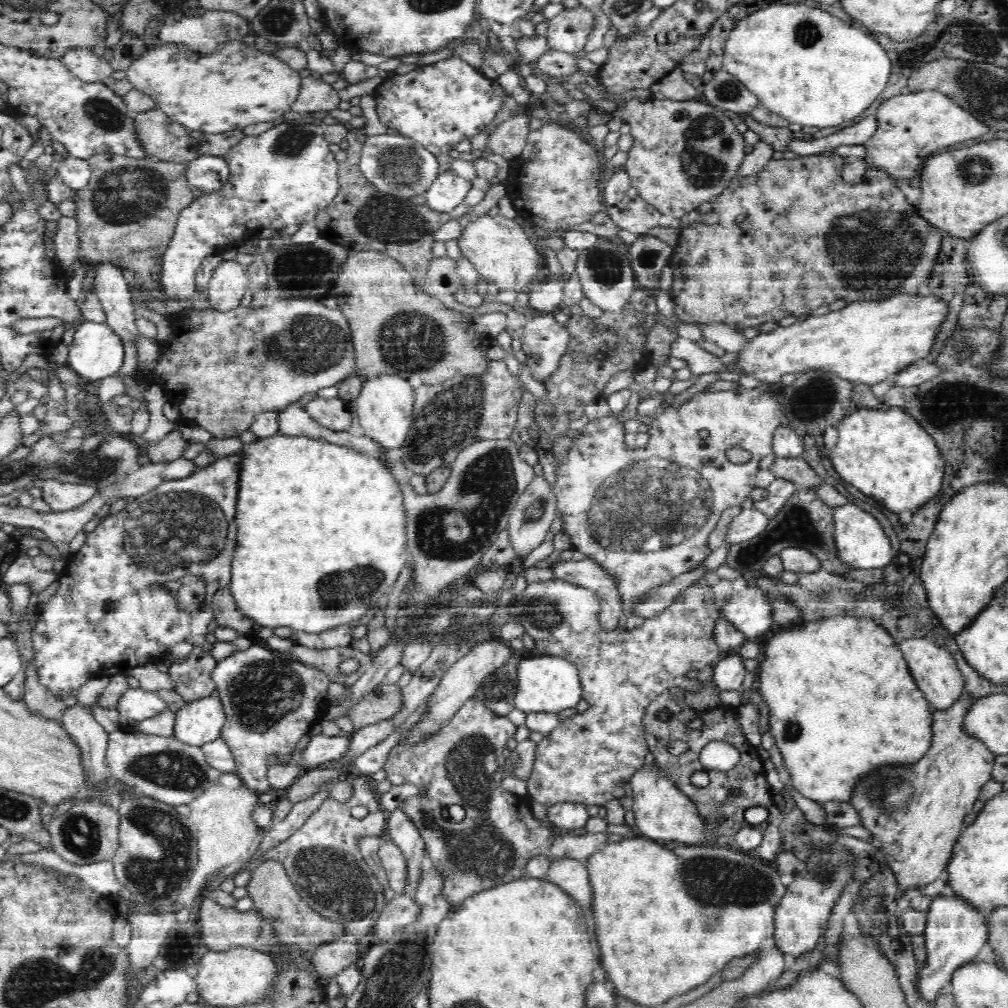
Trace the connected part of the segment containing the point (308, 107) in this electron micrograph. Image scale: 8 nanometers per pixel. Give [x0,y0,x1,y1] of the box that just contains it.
[292,76,341,113]

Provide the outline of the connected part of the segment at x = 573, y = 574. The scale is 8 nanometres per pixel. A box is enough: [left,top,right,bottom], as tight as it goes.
[554,557,615,596]

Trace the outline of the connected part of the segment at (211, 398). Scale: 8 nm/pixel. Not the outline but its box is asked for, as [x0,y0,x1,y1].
[146,298,355,438]

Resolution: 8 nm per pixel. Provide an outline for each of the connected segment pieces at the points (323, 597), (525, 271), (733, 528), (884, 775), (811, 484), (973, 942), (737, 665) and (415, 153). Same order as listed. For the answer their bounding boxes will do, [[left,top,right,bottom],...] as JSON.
[[229,433,410,633],[456,215,543,291],[725,508,769,544],[849,692,997,892],[769,457,825,489],[917,895,990,1002],[712,651,746,691],[359,134,443,199]]

